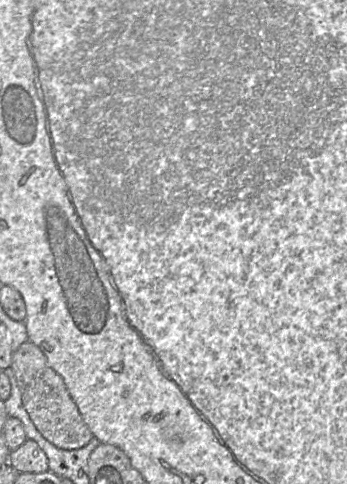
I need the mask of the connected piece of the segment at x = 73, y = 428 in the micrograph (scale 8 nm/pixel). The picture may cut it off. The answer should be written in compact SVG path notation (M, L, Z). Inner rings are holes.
M30 340L12 353L11 368L21 392L22 403L43 437L57 448L74 450L85 446L93 437L62 377L49 366L38 346Z

